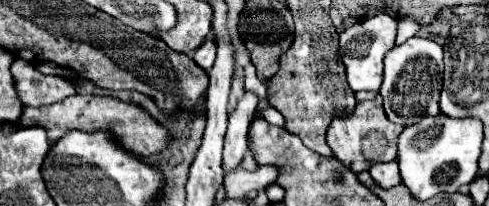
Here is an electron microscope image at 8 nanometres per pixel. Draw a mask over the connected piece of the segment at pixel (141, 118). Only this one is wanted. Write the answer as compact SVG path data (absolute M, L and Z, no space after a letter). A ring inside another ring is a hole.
M76 93L72 97L66 97L60 103L54 103L52 107L36 107L36 109L24 107L20 123L24 123L24 127L34 127L34 125L46 127L50 141L58 141L70 129L82 129L82 131L108 129L118 137L122 147L126 147L134 155L142 155L142 157L150 157L154 153L160 153L172 143L172 131L168 127L160 125L156 119L152 119L144 107L140 107L136 103L126 103L122 99L108 97L108 95L80 95L80 93Z

